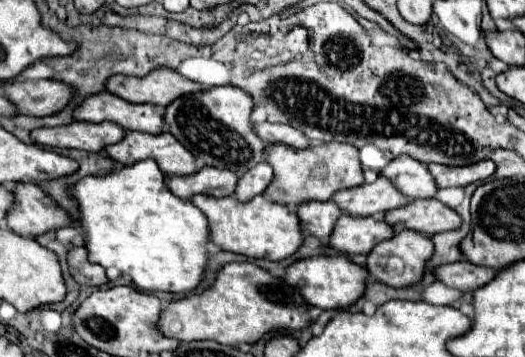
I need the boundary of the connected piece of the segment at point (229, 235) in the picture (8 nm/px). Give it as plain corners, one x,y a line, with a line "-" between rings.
200,194
192,196
190,202
204,212
210,226
210,240
222,250
238,252
248,258
284,260
302,244
300,220
296,212
284,204
264,200
264,196
254,196
250,202
238,202
234,196
210,198

